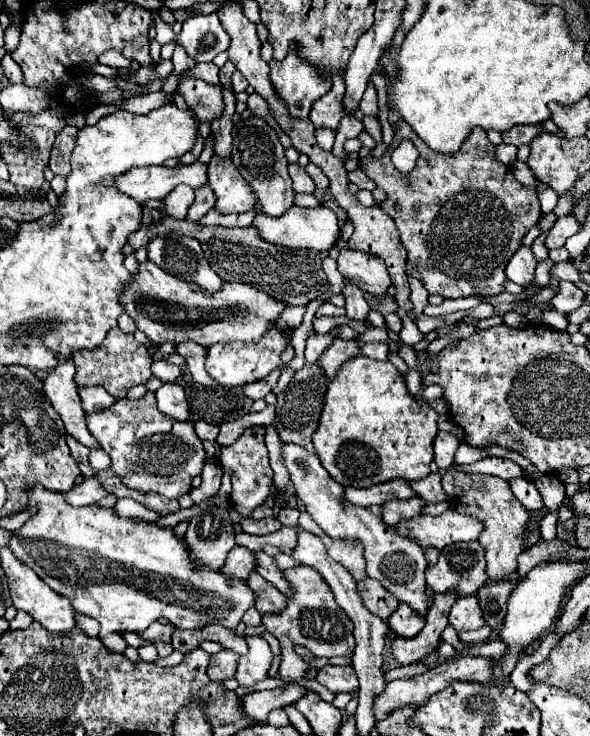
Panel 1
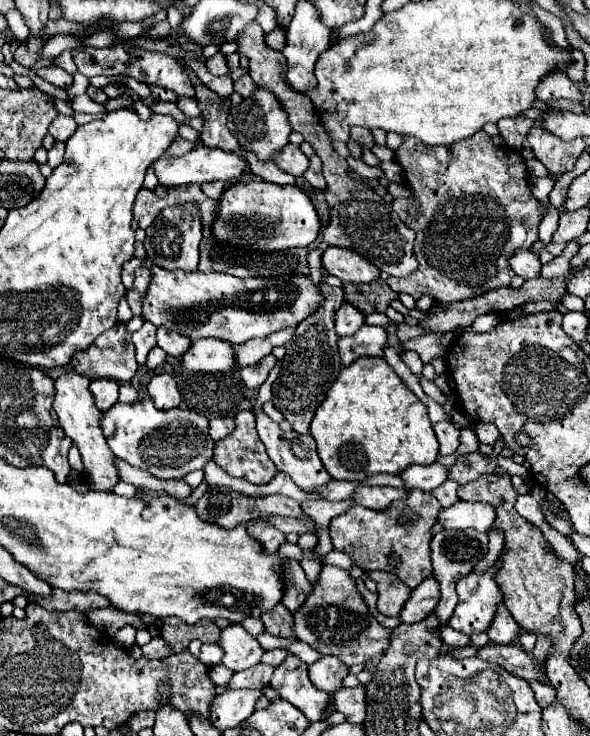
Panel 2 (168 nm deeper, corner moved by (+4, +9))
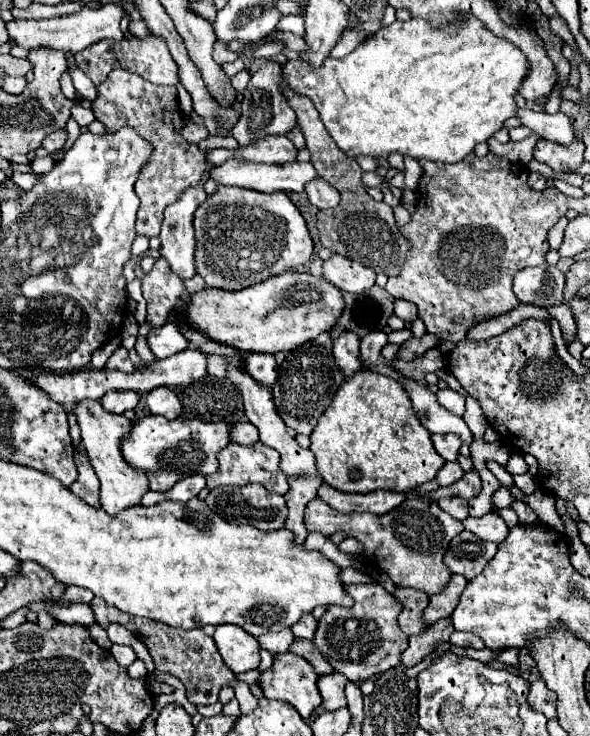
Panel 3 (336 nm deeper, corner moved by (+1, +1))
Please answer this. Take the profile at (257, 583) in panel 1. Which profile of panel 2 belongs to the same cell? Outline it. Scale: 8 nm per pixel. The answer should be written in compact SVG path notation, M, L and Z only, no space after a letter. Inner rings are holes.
M283 602L275 604L275 608L271 608L271 612L263 612L261 616L265 630L273 636L281 636L281 638L295 638L291 624L293 624L293 614L285 608Z

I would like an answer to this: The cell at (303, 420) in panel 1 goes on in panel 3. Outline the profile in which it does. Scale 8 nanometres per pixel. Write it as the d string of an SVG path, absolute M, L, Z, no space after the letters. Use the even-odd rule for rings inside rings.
M324 332L316 340L306 342L304 346L286 354L278 370L278 380L272 386L276 410L288 428L294 428L298 434L310 436L322 412L332 404L334 394L342 382L344 376L332 356L332 336L330 332Z

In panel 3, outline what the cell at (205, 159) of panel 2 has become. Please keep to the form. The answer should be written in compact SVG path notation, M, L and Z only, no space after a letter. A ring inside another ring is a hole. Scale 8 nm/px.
M228 160L212 170L212 180L224 186L242 186L258 192L304 192L304 186L318 178L310 162L256 164L246 160Z

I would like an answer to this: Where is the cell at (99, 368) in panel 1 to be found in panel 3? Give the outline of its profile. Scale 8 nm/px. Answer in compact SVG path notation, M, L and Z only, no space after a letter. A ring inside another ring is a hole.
M118 348L118 350L108 358L106 368L120 370L120 372L128 372L128 374L136 370L136 368L134 368L134 364L130 362L130 358L128 358L128 350L124 350L124 348Z

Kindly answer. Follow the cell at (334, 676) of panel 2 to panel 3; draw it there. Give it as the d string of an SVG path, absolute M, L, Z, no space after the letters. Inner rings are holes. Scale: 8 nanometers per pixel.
M340 672L320 676L318 690L322 694L322 708L324 710L334 712L334 710L340 710L346 706L346 696L344 696L346 682L348 682L346 676L342 676Z

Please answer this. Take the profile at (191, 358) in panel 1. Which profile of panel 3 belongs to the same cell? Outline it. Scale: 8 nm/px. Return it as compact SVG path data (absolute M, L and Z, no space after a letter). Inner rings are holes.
M166 322L160 328L152 328L146 340L156 358L168 358L188 348L188 340L178 332L176 324L170 324L170 322Z

